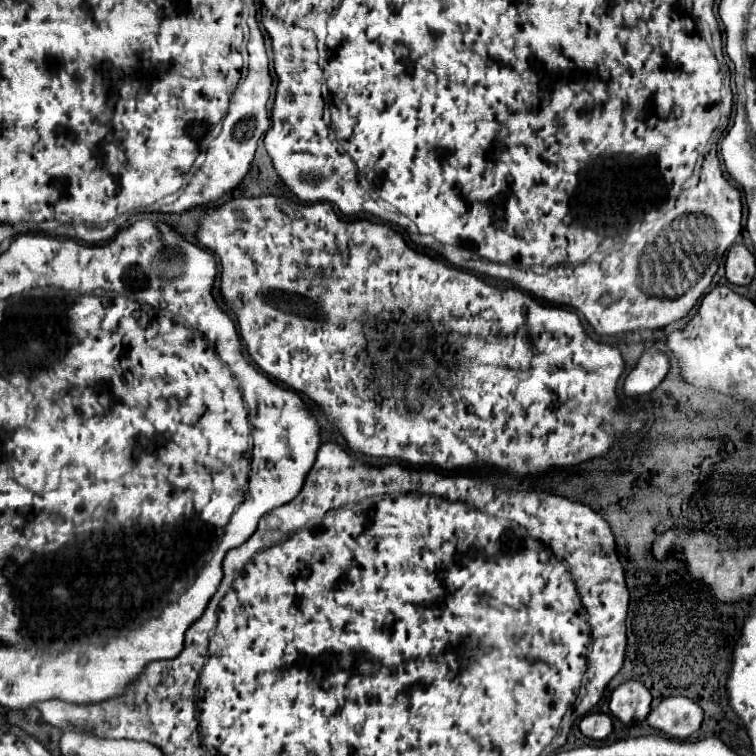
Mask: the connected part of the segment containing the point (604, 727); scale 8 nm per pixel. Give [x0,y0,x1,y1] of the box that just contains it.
[579,714,613,740]

